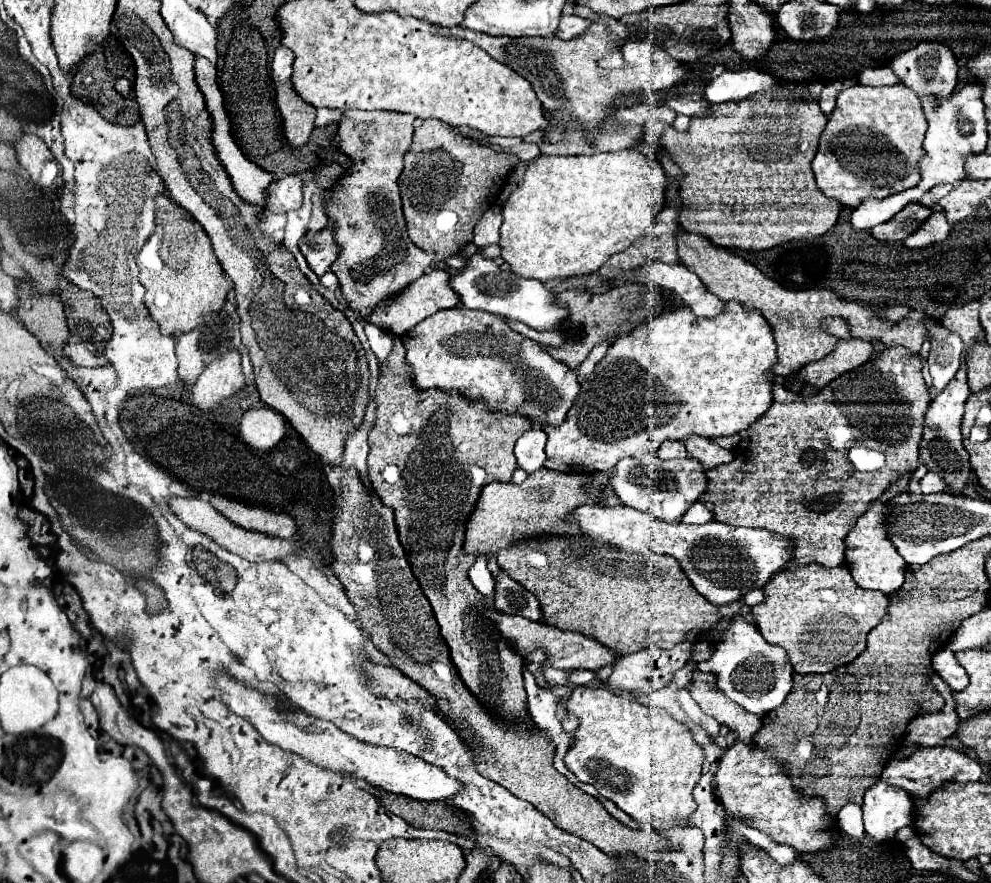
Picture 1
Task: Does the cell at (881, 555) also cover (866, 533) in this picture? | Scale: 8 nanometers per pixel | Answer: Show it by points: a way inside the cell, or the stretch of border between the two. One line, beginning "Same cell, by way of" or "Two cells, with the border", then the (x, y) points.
Same cell, by way of (875, 538)

